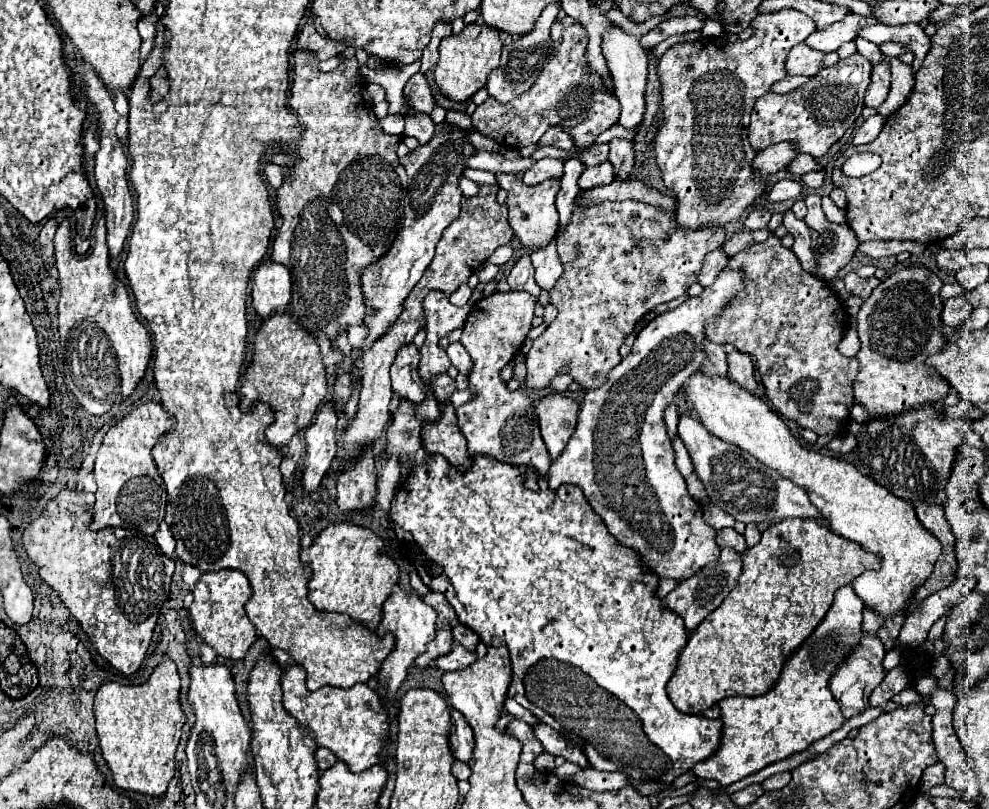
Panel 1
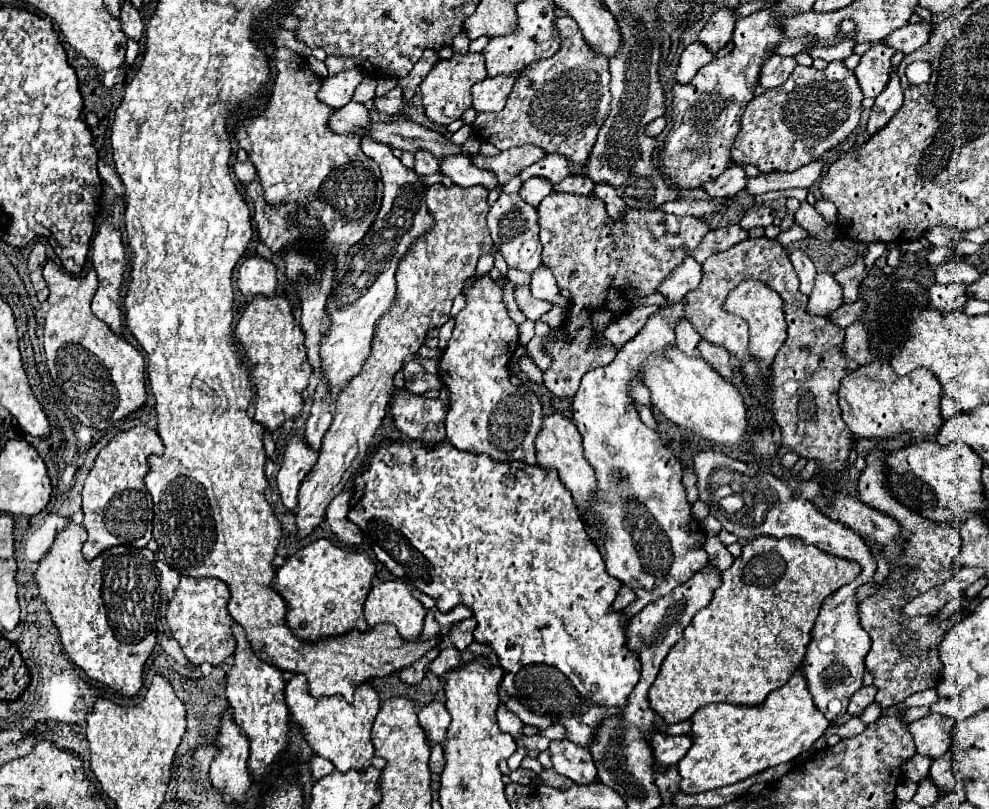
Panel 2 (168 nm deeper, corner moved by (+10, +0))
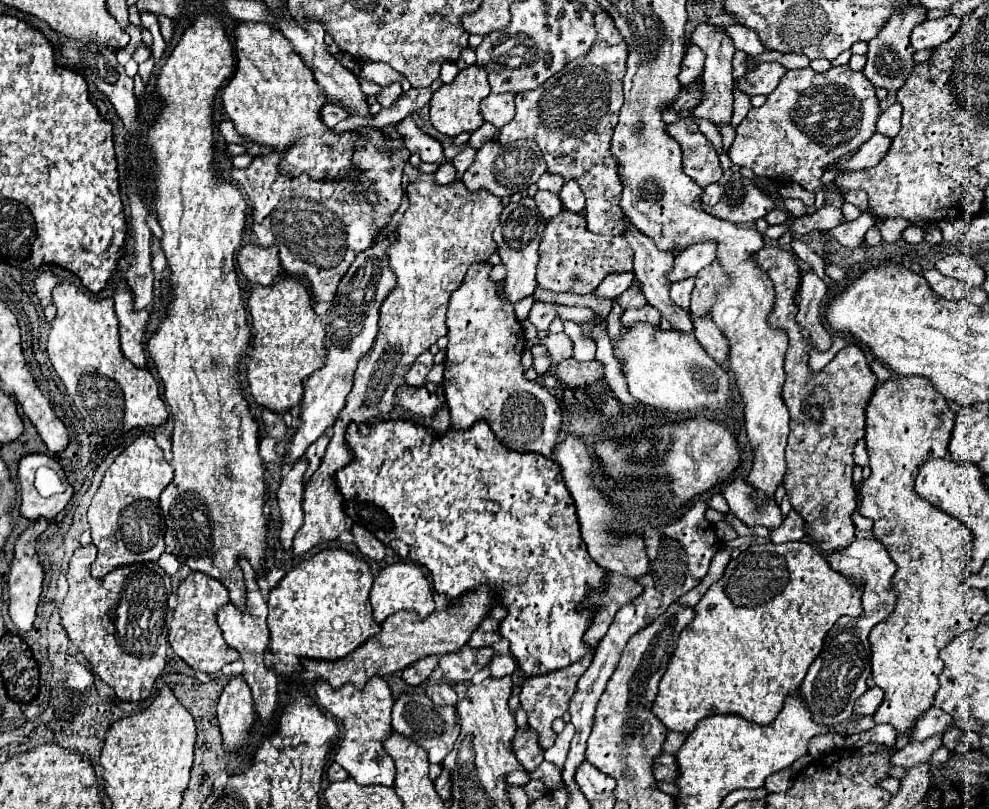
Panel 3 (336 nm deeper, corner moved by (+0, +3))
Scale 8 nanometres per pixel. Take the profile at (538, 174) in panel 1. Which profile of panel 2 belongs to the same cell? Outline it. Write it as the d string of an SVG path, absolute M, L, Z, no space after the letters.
M533 176L533 178L529 178L527 182L523 182L523 186L521 186L521 190L519 190L519 196L521 196L525 202L537 206L547 194L551 194L551 190L553 190L553 184L549 184L549 180L539 178L539 176Z

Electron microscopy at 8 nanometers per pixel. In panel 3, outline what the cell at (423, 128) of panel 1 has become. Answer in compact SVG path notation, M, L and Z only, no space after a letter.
M445 163L445 165L441 165L441 169L435 173L435 179L437 179L439 183L443 183L443 185L453 183L453 181L457 179L457 169L453 167L453 163Z

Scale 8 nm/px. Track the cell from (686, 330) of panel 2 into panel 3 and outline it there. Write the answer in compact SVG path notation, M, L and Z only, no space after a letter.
M631 227L629 231L625 231L623 237L629 241L629 245L631 245L633 253L635 253L635 267L633 267L633 273L635 273L635 279L639 281L639 285L641 285L641 293L645 295L647 303L653 305L653 307L657 307L657 309L661 311L661 315L665 315L677 331L691 333L691 329L693 329L691 315L689 315L687 311L679 309L679 307L671 301L671 297L669 297L669 285L671 285L671 283L667 283L665 273L667 273L667 271L671 269L671 265L673 265L673 259L675 259L673 253L659 253L659 249L655 249L655 243L653 243L651 239L643 237L643 233L639 233L635 227Z

